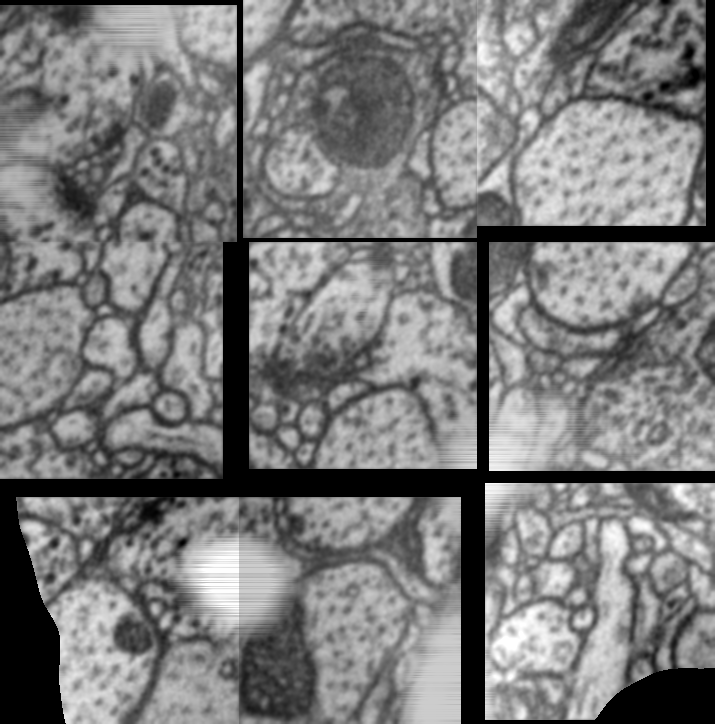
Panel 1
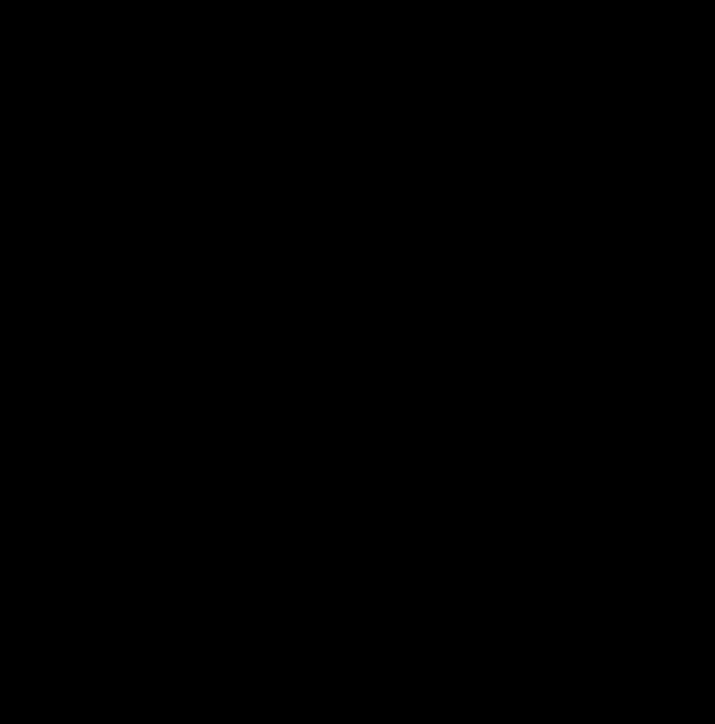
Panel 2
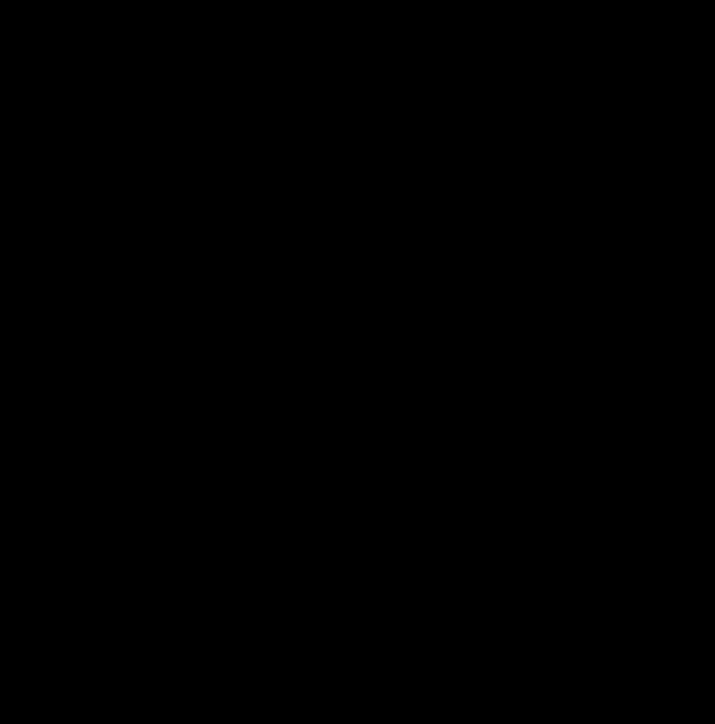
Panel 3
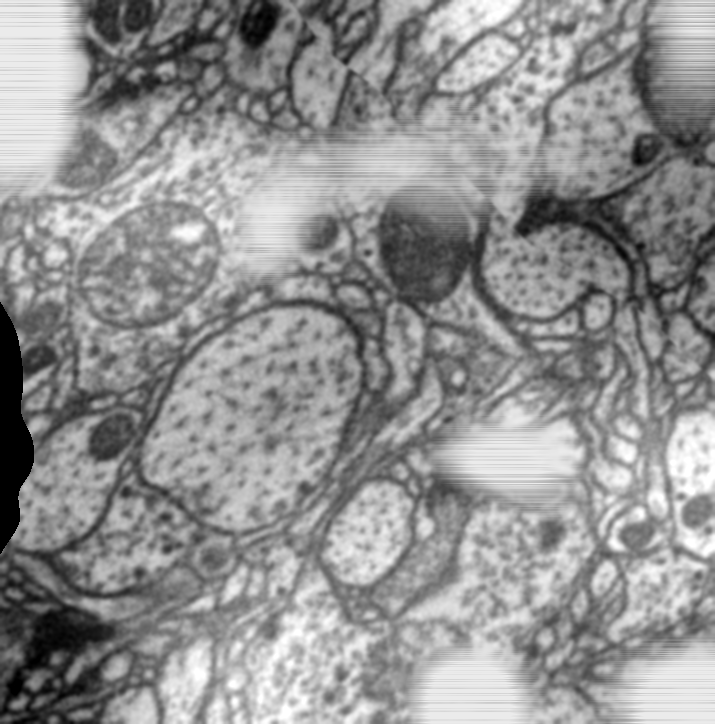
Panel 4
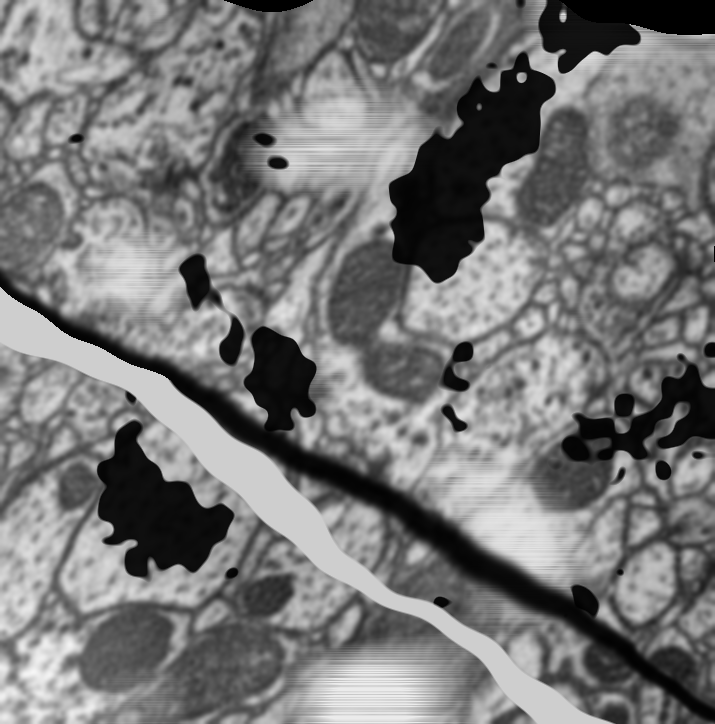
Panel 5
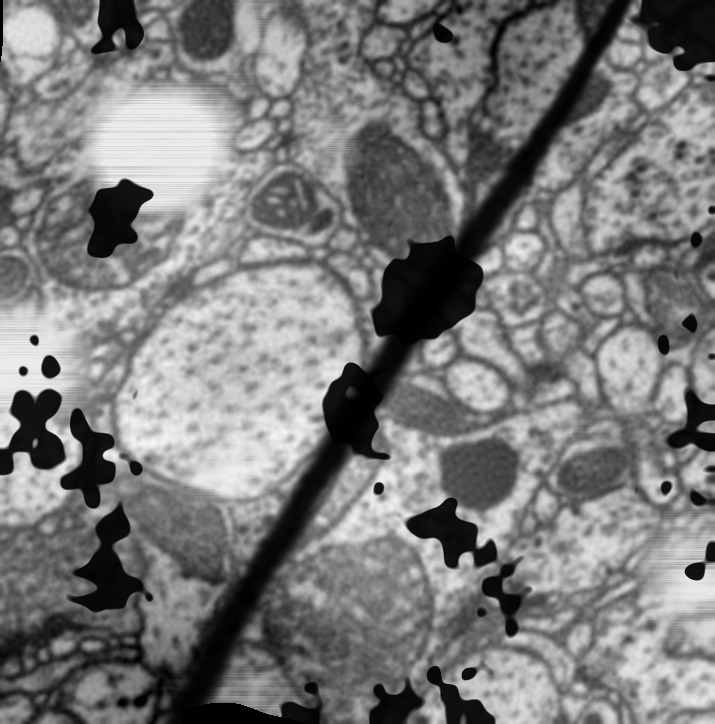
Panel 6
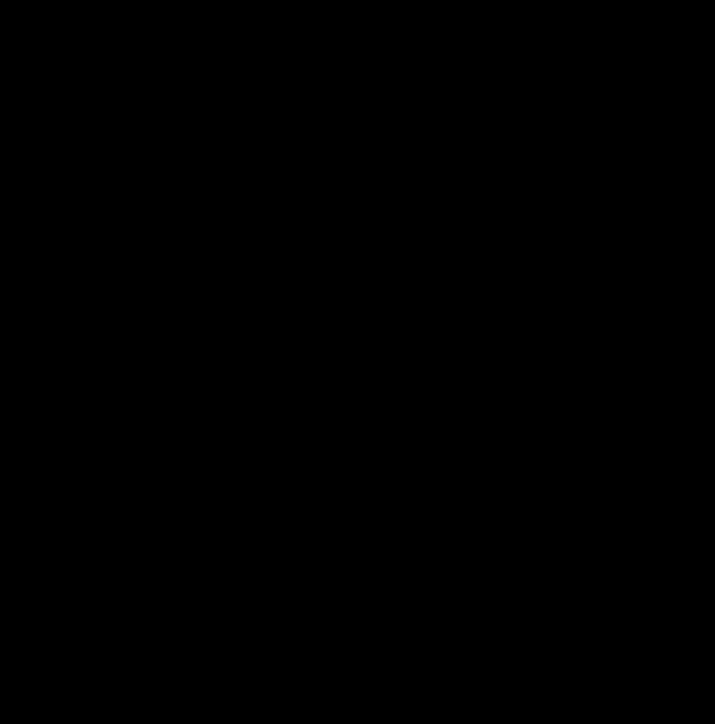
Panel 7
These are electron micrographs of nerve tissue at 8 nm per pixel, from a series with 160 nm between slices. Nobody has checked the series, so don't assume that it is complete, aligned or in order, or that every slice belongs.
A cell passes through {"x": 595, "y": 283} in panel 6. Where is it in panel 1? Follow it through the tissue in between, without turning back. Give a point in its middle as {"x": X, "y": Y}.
{"x": 171, "y": 405}

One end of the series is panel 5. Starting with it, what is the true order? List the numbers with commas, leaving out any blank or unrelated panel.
5, 1, 4, 6

